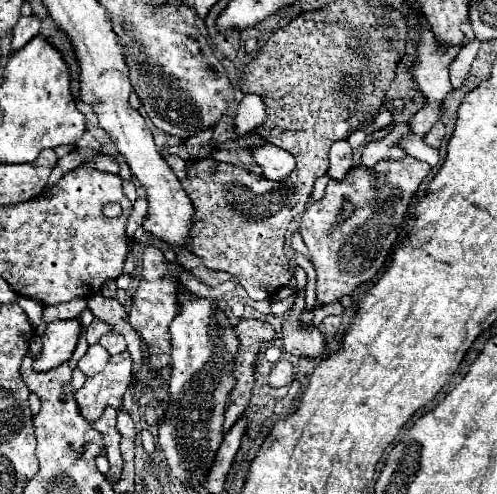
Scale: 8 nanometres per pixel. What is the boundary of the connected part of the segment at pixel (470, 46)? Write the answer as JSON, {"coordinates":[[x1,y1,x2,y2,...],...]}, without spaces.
{"coordinates":[[474,39,464,45,458,54,457,58,450,64,449,73,450,81,454,89,462,86,466,79,472,62,478,54,481,42]]}

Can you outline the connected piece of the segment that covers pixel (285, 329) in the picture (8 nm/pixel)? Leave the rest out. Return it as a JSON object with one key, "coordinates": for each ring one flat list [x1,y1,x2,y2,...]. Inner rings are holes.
{"coordinates":[[298,267,294,270,297,279,297,298,294,307,284,315,282,319,282,341,284,341,284,351,296,357,318,357,324,353,324,339,322,333,314,329,298,329,298,313,302,313,305,308,305,288,307,275,305,271]]}

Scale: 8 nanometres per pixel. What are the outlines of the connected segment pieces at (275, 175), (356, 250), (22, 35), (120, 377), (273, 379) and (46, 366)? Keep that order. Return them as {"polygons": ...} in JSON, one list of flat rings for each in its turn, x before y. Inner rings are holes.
{"polygons":[[[270,143,254,145,248,149,250,149,254,163,262,167,262,173,268,179,282,179,286,177,286,173,290,173,290,169,294,171,294,157,284,149,278,149]],[[404,157,380,161,374,169,356,165,348,171,344,181,328,181,324,197,318,203,312,203,300,221,302,239,316,267,316,299,320,305,350,295,360,283,376,277,398,239,410,199,416,195,428,171,430,165,414,157],[344,201,354,205,354,213,344,223,336,225]],[[30,15,30,17,20,17,20,21,16,23,16,29,12,31,12,49,22,49,32,37,38,35,40,29,40,19]],[[128,351,108,359,104,371,90,377,76,393,80,415,86,421,96,421,106,407,120,407,122,395,130,385,132,357]],[[278,361,276,367,272,369,270,377,268,377,268,385,270,385,272,389,278,389,278,387,282,387,282,385,288,385,292,379,294,379,292,363,290,363,290,361]],[[52,321,42,333,42,351,34,361,34,371,46,373,66,363,76,347,80,335,80,321]]]}

